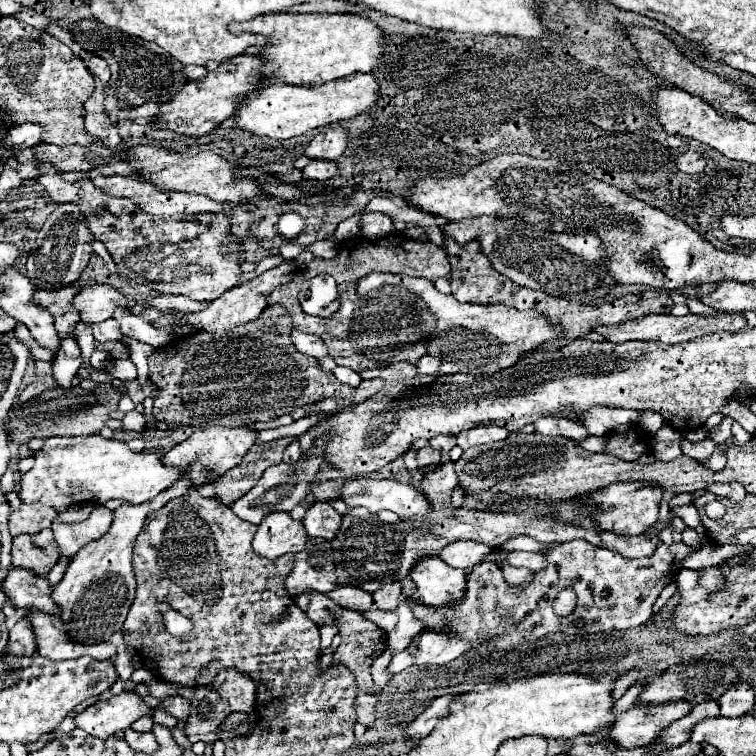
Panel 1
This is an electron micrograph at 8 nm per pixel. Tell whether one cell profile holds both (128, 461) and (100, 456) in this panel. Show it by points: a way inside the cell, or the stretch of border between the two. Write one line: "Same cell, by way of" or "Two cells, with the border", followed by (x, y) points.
Same cell, by way of (114, 457)

